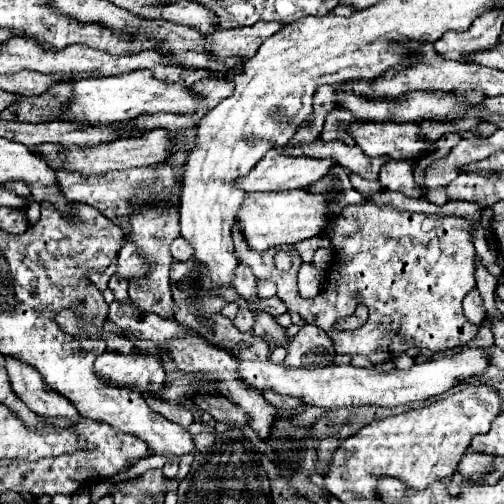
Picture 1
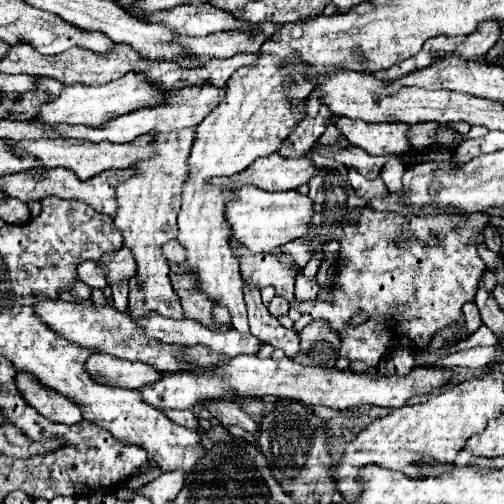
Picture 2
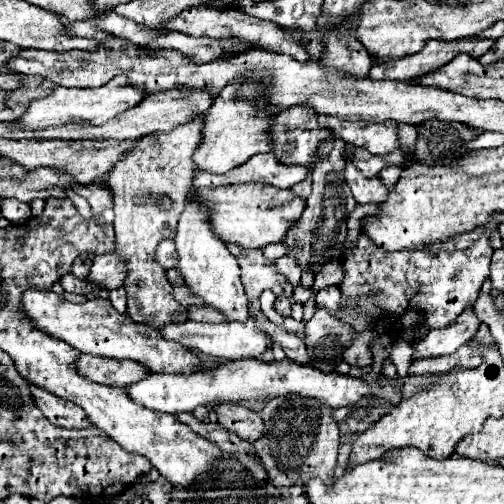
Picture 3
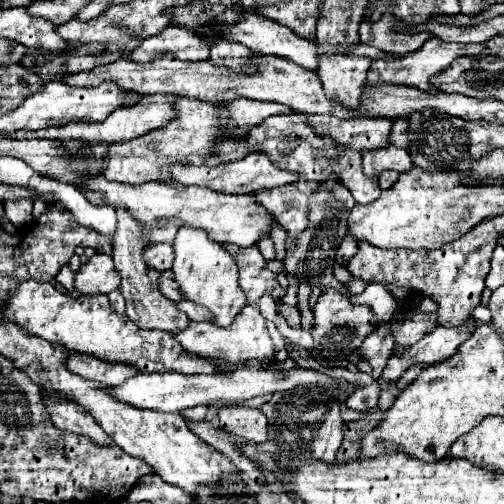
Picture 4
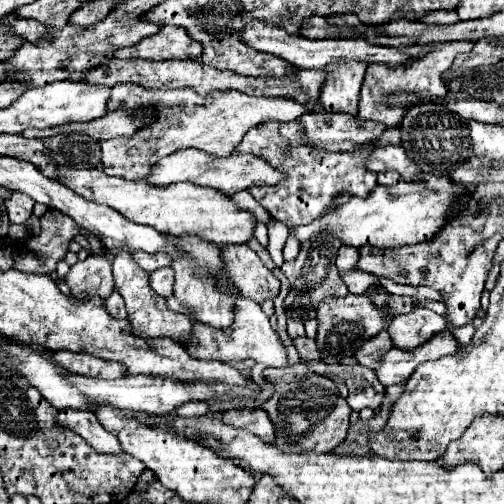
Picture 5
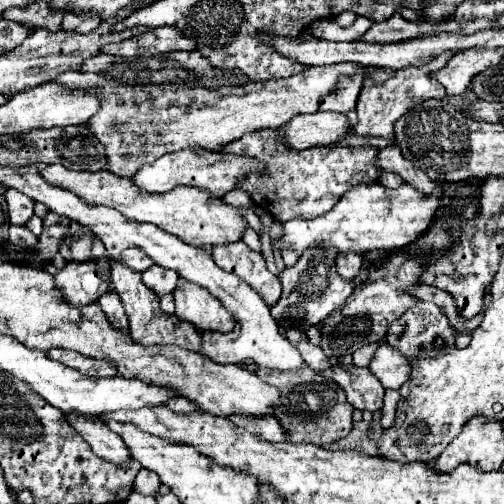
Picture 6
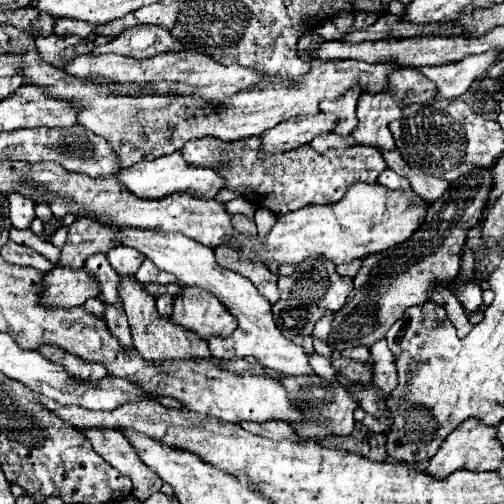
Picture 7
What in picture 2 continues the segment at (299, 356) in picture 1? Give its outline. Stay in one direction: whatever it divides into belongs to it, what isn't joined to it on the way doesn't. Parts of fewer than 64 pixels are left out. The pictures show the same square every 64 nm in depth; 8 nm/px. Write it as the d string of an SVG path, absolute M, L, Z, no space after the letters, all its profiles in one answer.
M320 318L312 320L308 326L300 330L300 344L302 344L302 354L294 358L296 362L304 366L332 368L340 358L342 336L334 328L330 328L326 320Z

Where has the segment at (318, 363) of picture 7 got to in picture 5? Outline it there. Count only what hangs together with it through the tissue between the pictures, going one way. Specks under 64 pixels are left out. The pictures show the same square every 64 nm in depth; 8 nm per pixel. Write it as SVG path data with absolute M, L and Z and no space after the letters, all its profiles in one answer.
M300 336L300 338L294 340L294 346L296 346L302 362L306 362L306 364L320 362L320 352L318 352L318 346L316 346L314 340L310 340L306 336Z

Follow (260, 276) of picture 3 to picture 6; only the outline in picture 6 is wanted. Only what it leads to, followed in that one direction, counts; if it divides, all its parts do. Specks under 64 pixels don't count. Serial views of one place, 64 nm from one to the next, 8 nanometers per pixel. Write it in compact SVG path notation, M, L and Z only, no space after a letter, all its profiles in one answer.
M242 240L224 246L214 246L212 256L220 268L240 276L246 284L252 284L268 306L274 306L282 294L278 278L266 268L262 254L250 250Z

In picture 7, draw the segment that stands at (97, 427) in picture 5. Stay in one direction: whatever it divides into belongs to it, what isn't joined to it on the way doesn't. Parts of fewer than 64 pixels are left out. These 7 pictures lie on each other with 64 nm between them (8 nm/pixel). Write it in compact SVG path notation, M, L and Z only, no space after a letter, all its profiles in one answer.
M86 432L88 440L96 448L96 452L108 460L118 472L128 476L134 484L132 496L136 500L146 500L150 494L154 494L154 488L160 488L164 482L162 478L152 472L136 454L134 446L128 442L128 438L120 432Z

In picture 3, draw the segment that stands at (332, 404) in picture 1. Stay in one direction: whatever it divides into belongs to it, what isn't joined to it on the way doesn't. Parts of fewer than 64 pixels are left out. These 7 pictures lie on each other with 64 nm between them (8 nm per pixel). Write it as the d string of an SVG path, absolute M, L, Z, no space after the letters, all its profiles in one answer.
M234 360L226 362L224 366L218 366L208 372L194 372L194 374L148 374L146 378L132 382L126 386L128 396L150 410L178 414L178 412L192 412L196 406L218 406L222 402L250 402L258 398L272 398L272 396L284 396L284 394L300 394L300 396L312 396L318 400L324 400L324 404L330 404L332 408L352 406L360 396L376 396L390 400L392 404L400 402L400 392L394 388L392 382L380 384L380 382L362 382L360 378L344 376L338 372L320 372L316 368L300 366L292 360L282 362L260 362L260 360Z

